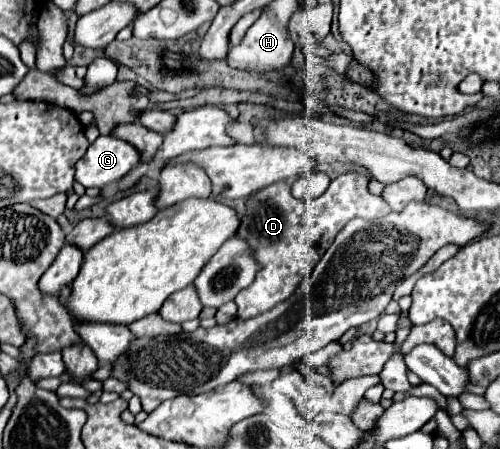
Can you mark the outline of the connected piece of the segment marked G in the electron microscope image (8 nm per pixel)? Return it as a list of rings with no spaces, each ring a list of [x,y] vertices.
[[[99,135],[89,145],[87,153],[75,163],[75,181],[83,187],[103,189],[125,177],[137,161],[139,153],[133,145],[115,135]]]

